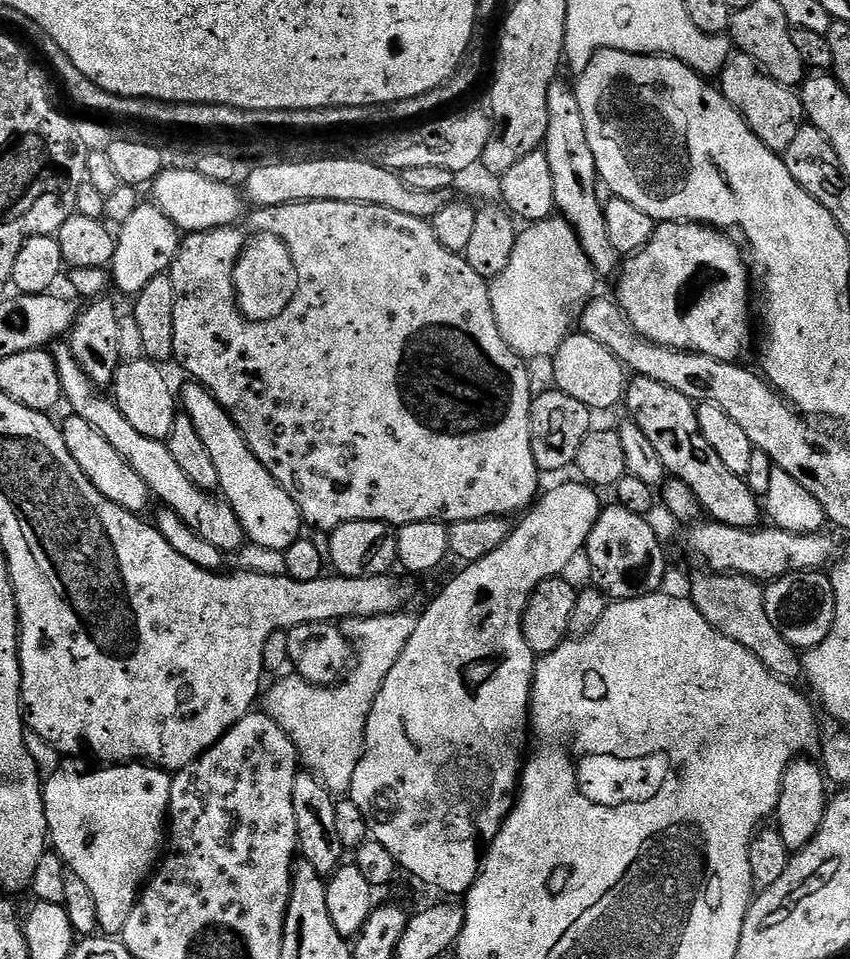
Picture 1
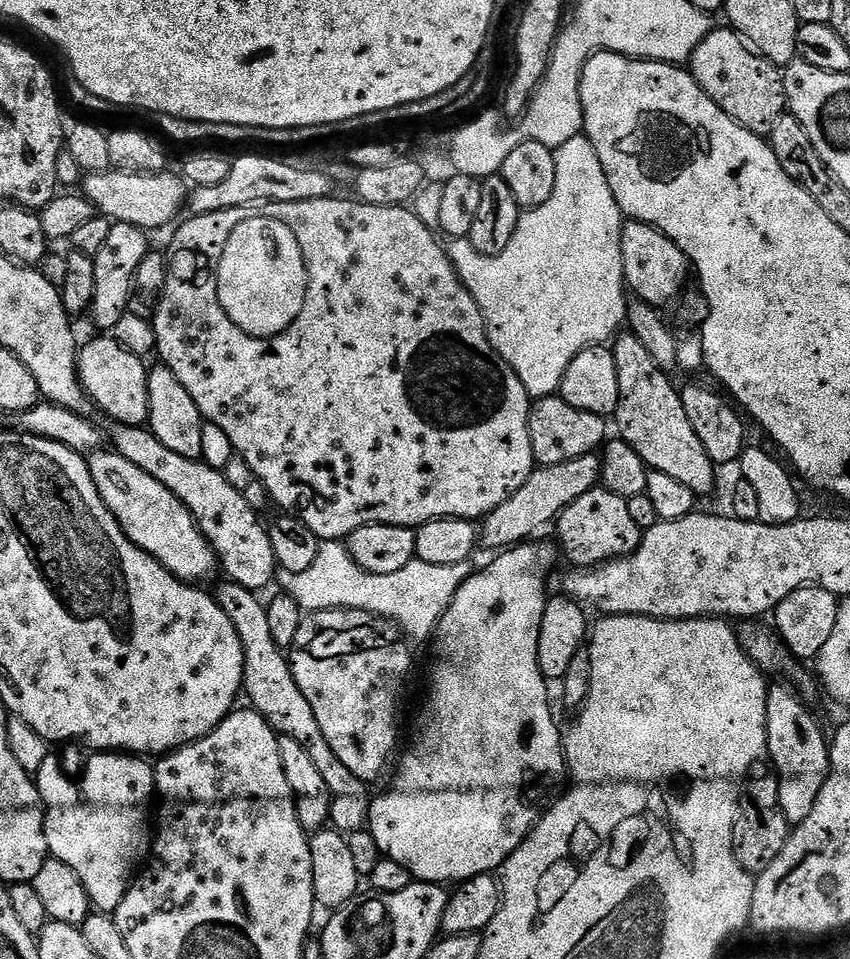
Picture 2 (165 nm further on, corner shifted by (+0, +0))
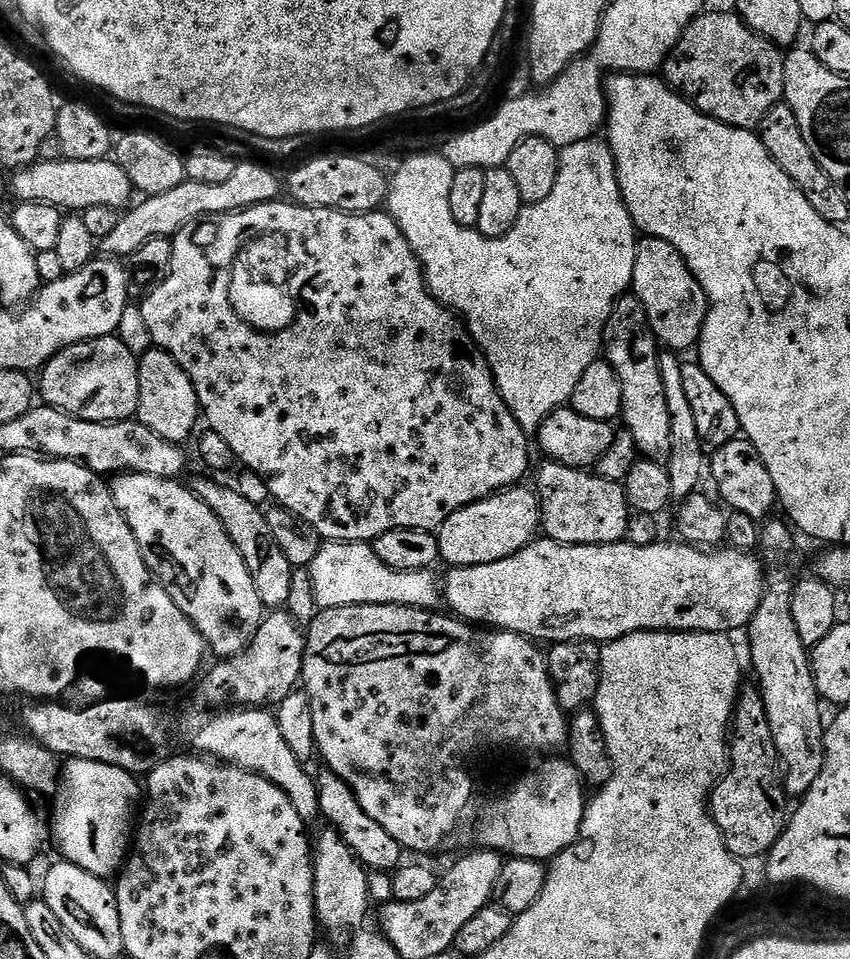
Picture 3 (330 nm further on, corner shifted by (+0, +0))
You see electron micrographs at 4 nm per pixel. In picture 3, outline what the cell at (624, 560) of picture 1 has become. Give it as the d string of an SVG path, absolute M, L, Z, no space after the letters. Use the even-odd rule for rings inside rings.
M545 459L543 463L536 476L535 487L540 497L540 527L547 539L557 540L559 544L619 544L627 537L630 515L628 497L617 481L605 480L599 474L571 468L556 460Z

